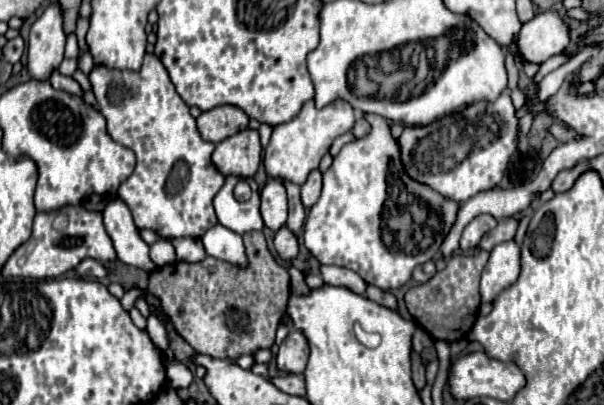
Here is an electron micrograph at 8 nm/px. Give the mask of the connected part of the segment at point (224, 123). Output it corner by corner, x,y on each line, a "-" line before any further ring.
230,104
202,112
196,122
198,122
198,130
200,130
202,138
208,142
214,142
214,144
248,128
246,112
242,112
240,108
230,106

